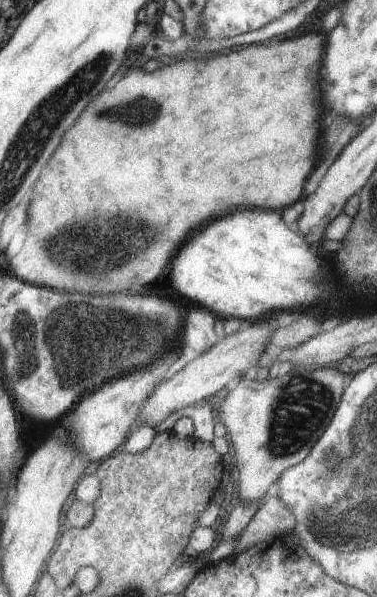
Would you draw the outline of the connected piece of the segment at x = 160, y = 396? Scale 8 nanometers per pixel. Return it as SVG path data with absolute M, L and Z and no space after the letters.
M269 320L264 324L258 321L251 322L251 326L243 331L235 332L225 336L217 344L210 347L204 355L197 356L195 359L186 363L177 373L167 377L149 395L145 405L141 406L139 419L148 426L159 425L166 417L173 415L179 409L197 405L197 403L208 400L225 386L231 386L240 381L244 376L250 376L256 367L257 361L268 348L269 335L273 331Z

